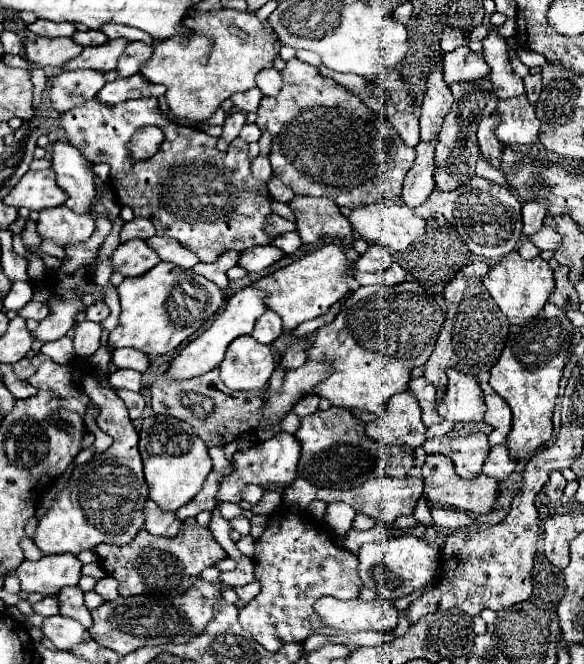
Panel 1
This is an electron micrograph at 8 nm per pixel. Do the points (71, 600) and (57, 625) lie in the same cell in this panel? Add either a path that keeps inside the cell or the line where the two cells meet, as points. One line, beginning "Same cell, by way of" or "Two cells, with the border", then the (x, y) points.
Two cells, with the border (61, 613), (71, 619), (76, 619), (88, 630)

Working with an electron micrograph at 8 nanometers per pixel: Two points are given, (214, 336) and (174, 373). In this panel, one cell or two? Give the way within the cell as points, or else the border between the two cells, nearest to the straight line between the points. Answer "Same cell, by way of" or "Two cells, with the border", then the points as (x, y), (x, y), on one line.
Same cell, by way of (204, 356)

